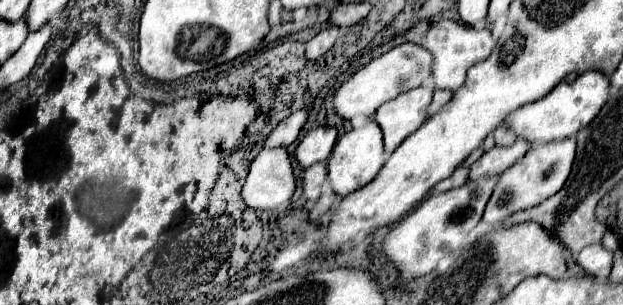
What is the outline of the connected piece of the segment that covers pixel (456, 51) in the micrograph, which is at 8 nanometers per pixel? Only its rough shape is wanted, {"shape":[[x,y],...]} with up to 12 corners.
{"shape":[[431,24],[421,42],[437,88],[459,90],[495,48],[491,30]]}

